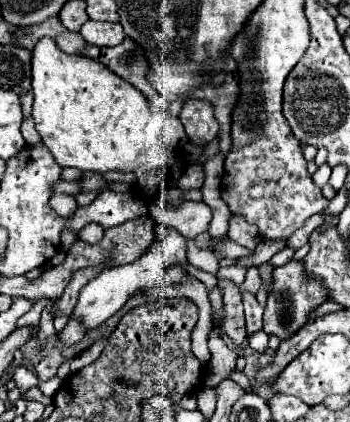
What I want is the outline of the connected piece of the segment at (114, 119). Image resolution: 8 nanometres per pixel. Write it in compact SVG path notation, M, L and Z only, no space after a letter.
M47 37L35 45L31 69L35 129L57 165L95 173L129 173L139 167L145 125L151 121L151 109L141 91L91 59L59 51L55 41Z

